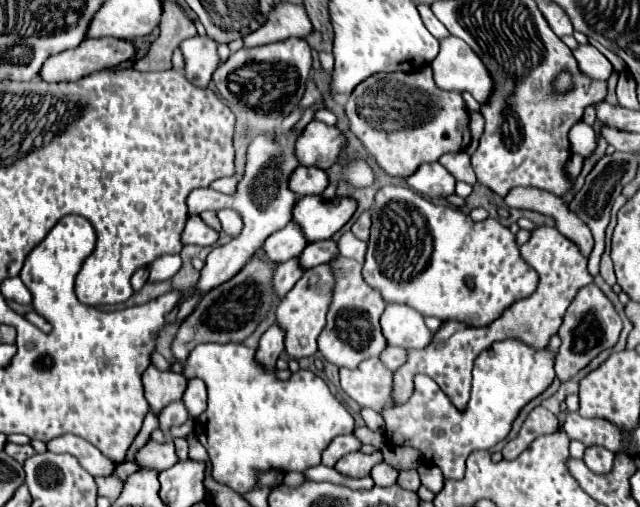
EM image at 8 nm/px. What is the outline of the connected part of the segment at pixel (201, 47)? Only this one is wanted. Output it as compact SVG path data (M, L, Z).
M194 36L180 44L184 62L186 62L184 74L198 88L208 86L212 72L218 68L216 46L218 44L208 36Z

